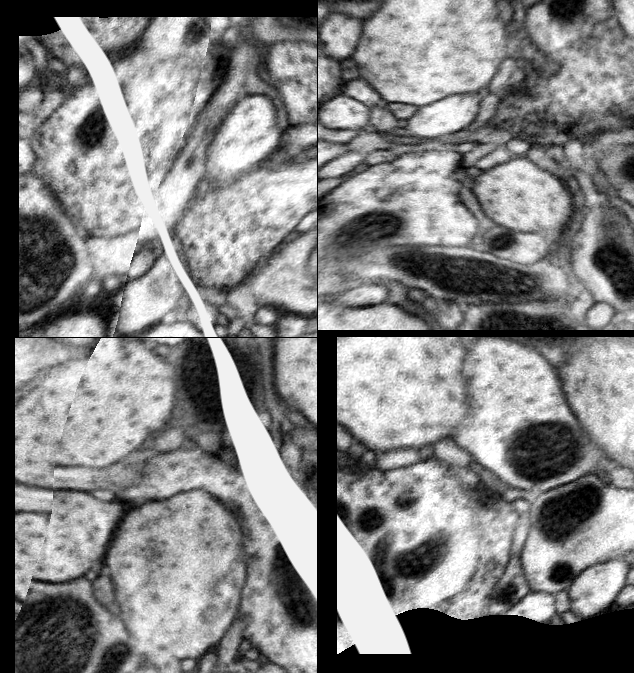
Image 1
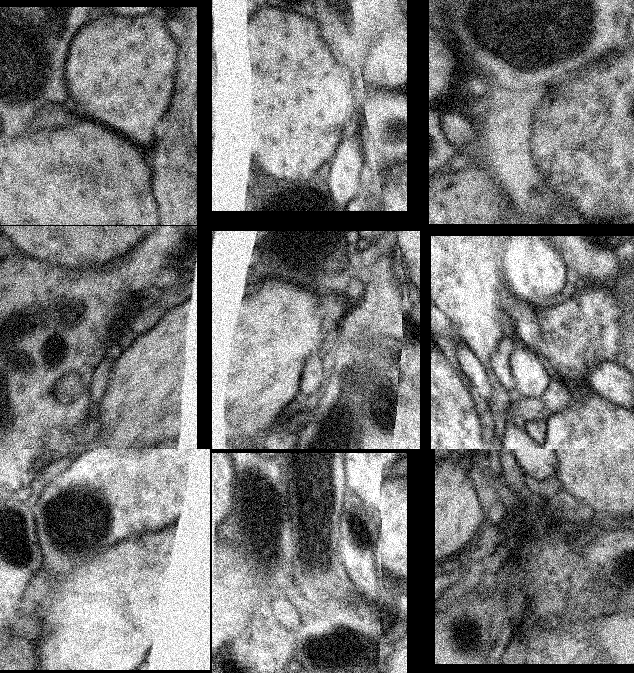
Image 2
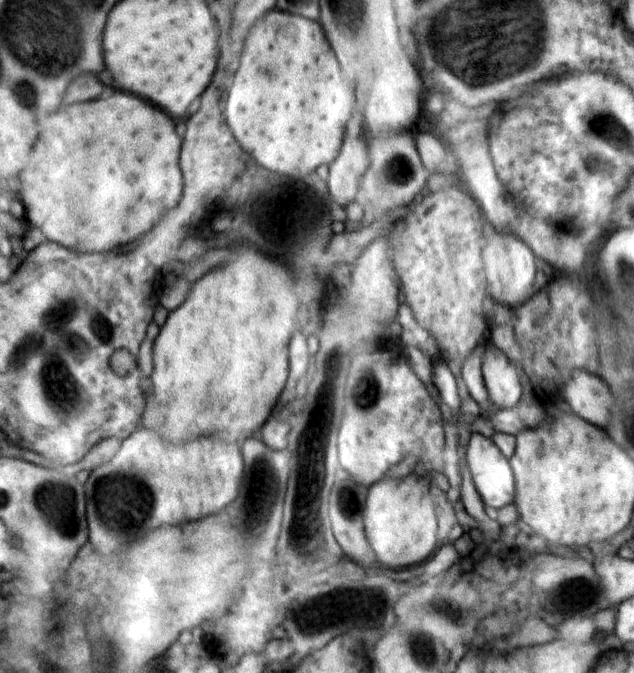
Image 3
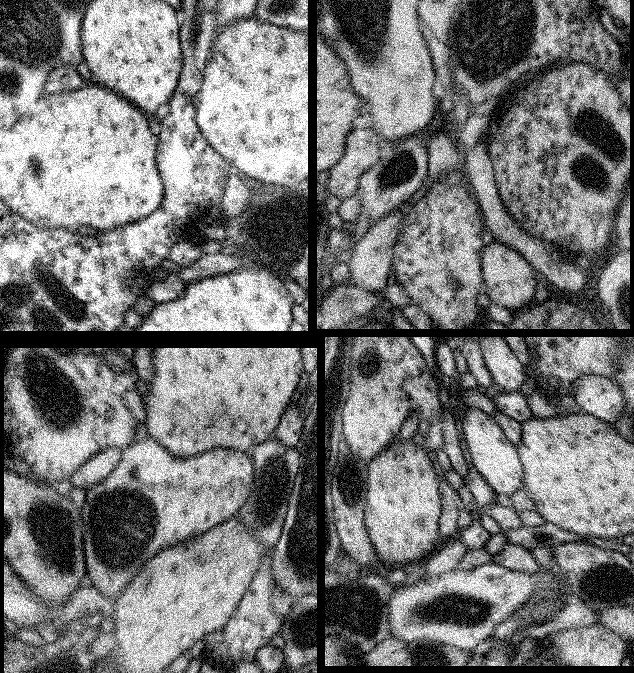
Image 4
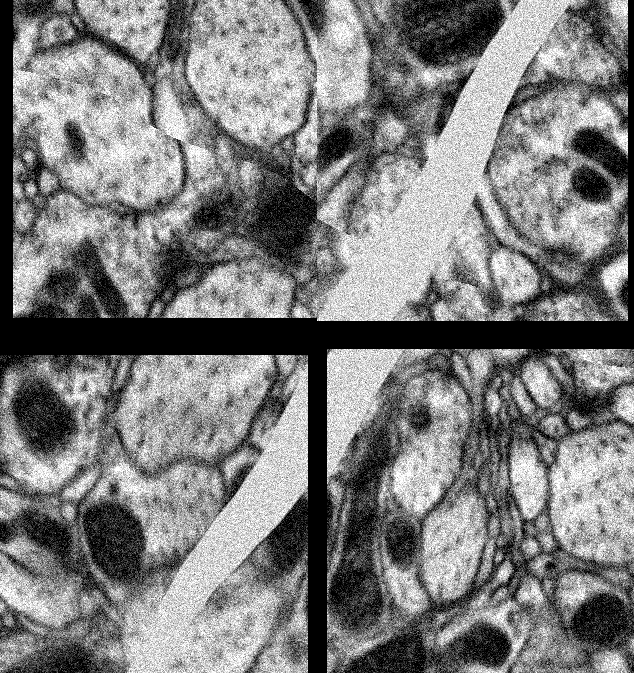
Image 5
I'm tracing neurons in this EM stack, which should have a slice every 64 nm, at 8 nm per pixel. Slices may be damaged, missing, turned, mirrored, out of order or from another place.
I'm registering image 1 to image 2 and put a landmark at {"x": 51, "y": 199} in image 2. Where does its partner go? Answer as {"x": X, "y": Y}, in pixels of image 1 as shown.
{"x": 181, "y": 596}

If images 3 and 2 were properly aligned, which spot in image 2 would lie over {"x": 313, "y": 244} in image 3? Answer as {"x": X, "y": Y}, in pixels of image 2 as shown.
{"x": 333, "y": 269}

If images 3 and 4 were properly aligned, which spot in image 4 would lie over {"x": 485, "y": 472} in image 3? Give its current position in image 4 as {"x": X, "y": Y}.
{"x": 490, "y": 454}

